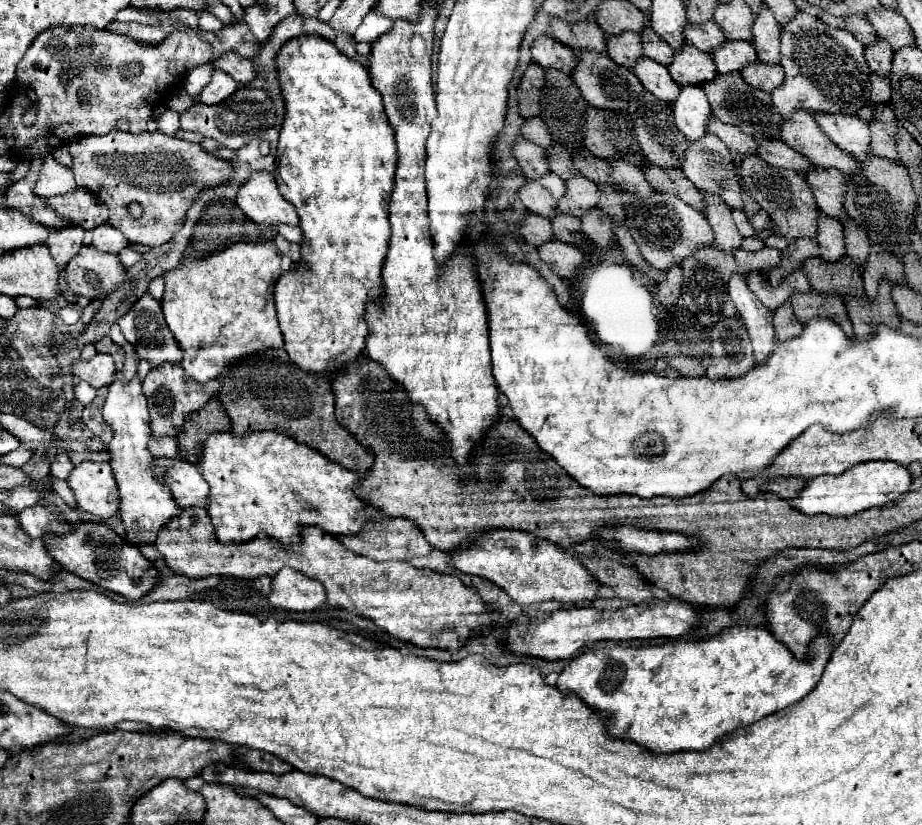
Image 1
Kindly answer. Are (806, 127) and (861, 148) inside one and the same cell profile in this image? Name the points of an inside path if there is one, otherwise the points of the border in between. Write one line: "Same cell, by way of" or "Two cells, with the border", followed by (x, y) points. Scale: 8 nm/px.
Two cells, with the border (812, 113), (820, 128), (842, 150), (845, 150), (848, 154), (855, 155), (859, 161)

